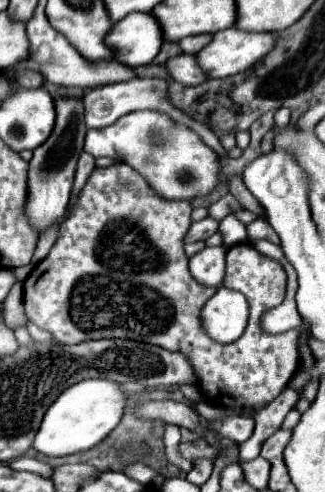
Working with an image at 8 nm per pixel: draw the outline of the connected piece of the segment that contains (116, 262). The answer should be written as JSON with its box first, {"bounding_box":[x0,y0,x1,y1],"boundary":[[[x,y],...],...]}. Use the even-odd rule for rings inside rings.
{"bounding_box":[26,163,300,415],"boundary":[[[124,163],[96,167],[72,203],[70,215],[60,225],[54,247],[26,279],[26,315],[32,323],[50,331],[56,341],[66,345],[96,339],[132,339],[168,351],[180,351],[190,361],[202,397],[210,401],[210,405],[232,409],[240,415],[254,415],[278,397],[298,369],[300,355],[296,355],[296,335],[300,335],[300,331],[296,333],[296,329],[290,329],[280,335],[266,335],[260,329],[260,315],[266,309],[280,305],[286,297],[286,271],[276,259],[262,255],[250,243],[230,247],[226,255],[224,287],[246,295],[250,303],[250,325],[248,333],[230,345],[210,341],[200,327],[200,309],[216,289],[198,285],[188,271],[188,257],[182,239],[190,225],[190,211],[188,201],[166,201],[158,197],[146,181]]]}

